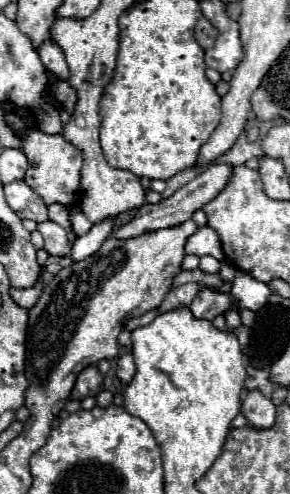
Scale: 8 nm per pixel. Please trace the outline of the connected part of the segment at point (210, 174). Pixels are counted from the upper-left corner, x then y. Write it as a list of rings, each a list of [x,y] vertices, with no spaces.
[[[212,164],[208,166],[202,174],[198,174],[192,182],[188,182],[186,186],[182,186],[178,192],[174,192],[174,196],[158,202],[158,204],[144,204],[138,214],[134,216],[132,222],[128,222],[126,226],[118,228],[112,236],[118,238],[118,240],[130,240],[130,238],[138,238],[146,232],[154,232],[154,230],[164,230],[164,228],[172,228],[172,226],[178,226],[182,224],[184,220],[188,220],[194,210],[202,208],[206,202],[210,202],[228,182],[228,176],[232,174],[232,168],[228,164]]]

